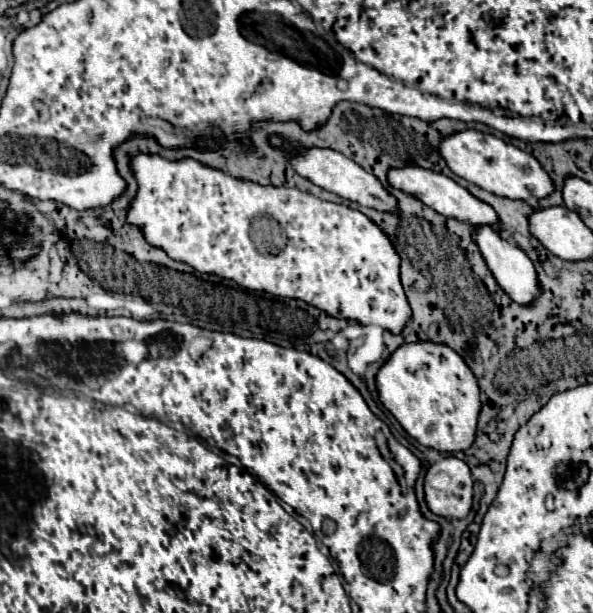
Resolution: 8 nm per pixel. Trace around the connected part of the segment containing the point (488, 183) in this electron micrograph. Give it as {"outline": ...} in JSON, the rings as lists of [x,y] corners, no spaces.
{"outline":[[[477,131],[455,133],[441,143],[441,155],[445,157],[449,169],[455,175],[459,175],[465,181],[479,185],[481,189],[495,193],[499,197],[519,199],[519,201],[545,199],[555,189],[553,179],[549,177],[549,173],[541,167],[541,163],[533,155],[529,155],[529,153],[517,149],[515,145],[509,145],[493,135],[483,135]]]}

